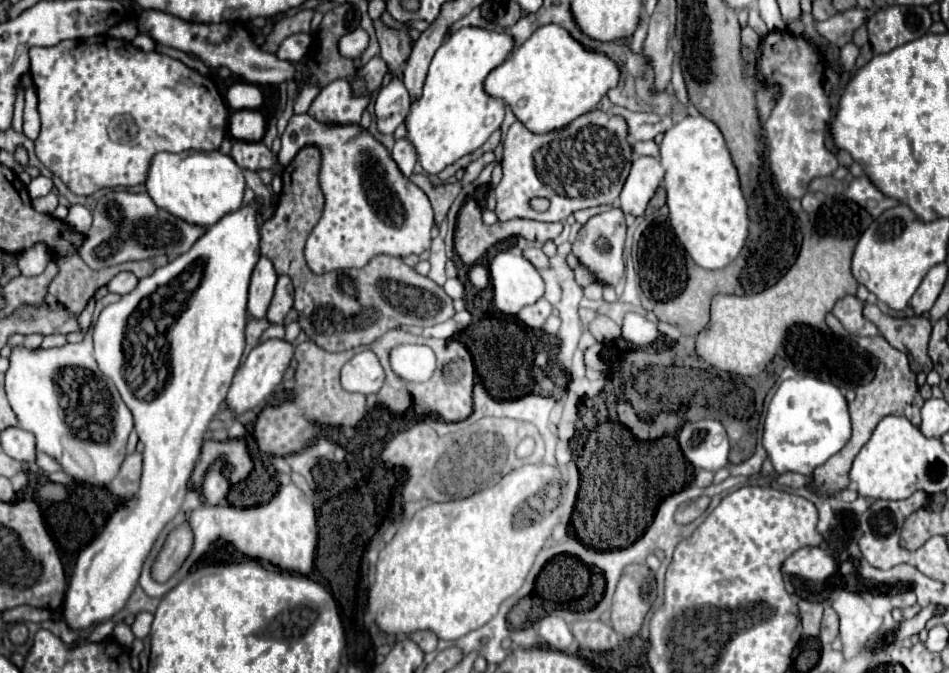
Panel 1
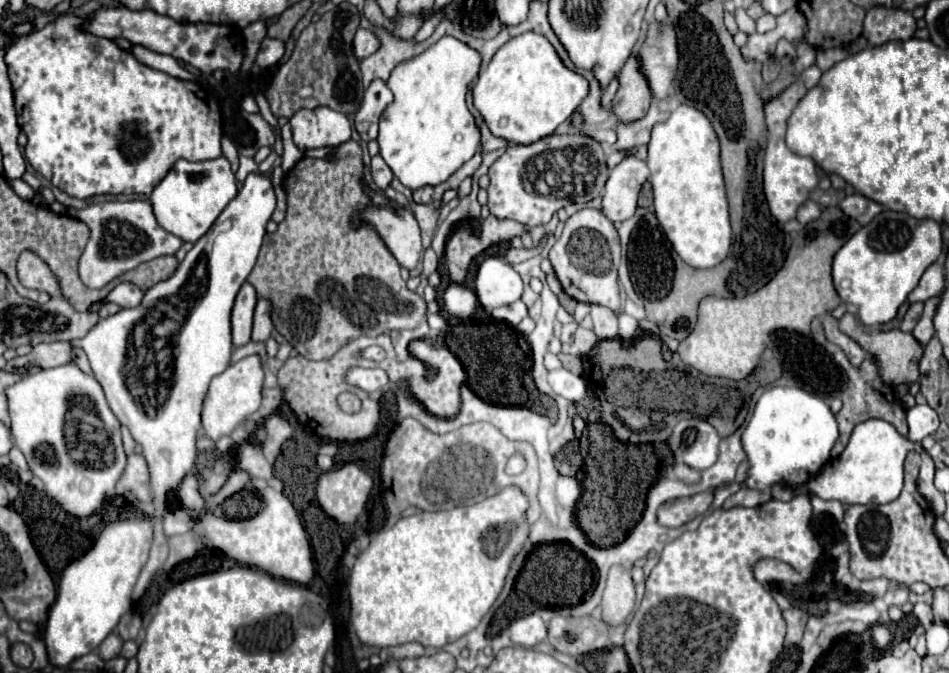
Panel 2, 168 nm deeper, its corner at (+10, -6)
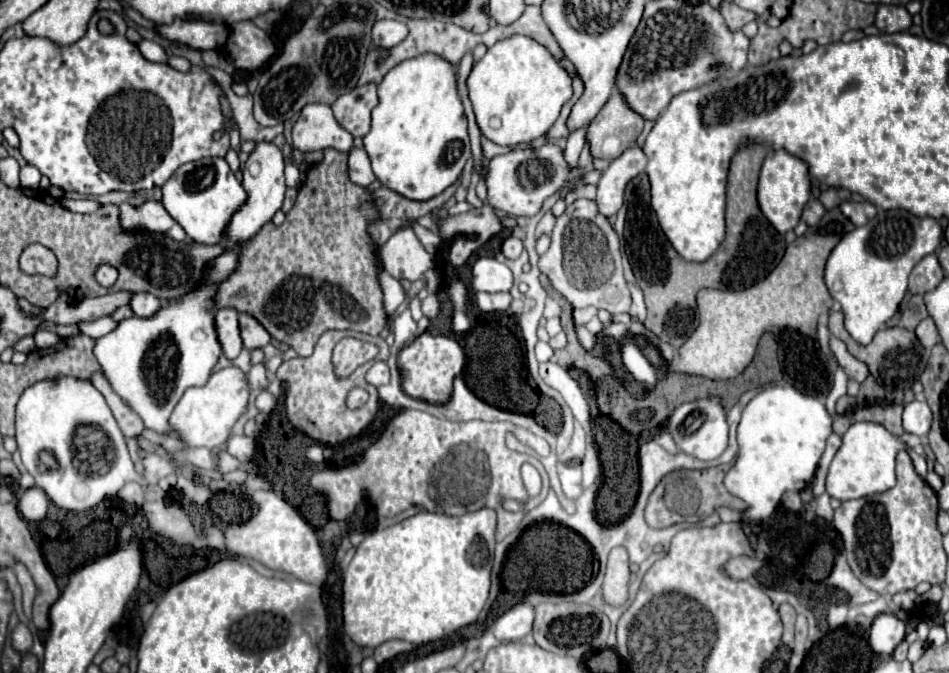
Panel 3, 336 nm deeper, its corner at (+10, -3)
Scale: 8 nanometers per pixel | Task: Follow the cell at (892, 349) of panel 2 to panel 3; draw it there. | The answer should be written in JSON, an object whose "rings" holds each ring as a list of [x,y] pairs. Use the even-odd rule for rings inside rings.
{"rings":[[[842,312],[830,314],[830,318],[828,318],[828,328],[830,328],[830,332],[832,332],[836,338],[840,338],[842,342],[846,342],[848,350],[850,350],[856,358],[860,358],[862,362],[868,364],[870,374],[874,376],[874,380],[876,380],[878,384],[882,384],[884,388],[888,388],[888,390],[894,390],[894,388],[908,390],[908,388],[912,388],[912,384],[920,378],[920,374],[922,374],[924,366],[926,366],[926,364],[924,364],[924,348],[920,346],[916,334],[910,332],[910,330],[906,330],[906,328],[896,326],[896,328],[878,330],[876,336],[874,336],[874,340],[872,340],[870,344],[866,344],[866,346],[862,346],[862,344],[858,344],[856,340],[852,340],[852,336],[846,332],[846,328],[844,328],[844,314],[842,314]]]}

